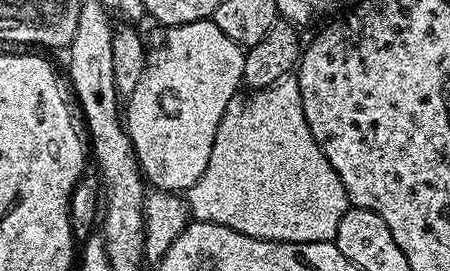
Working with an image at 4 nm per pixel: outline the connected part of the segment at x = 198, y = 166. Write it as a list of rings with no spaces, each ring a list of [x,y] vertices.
[[[209,18],[156,29],[146,41],[146,67],[134,91],[126,99],[125,129],[135,147],[136,159],[145,180],[161,192],[182,193],[194,185],[209,163],[218,123],[243,82],[245,50],[223,34],[216,22]]]

